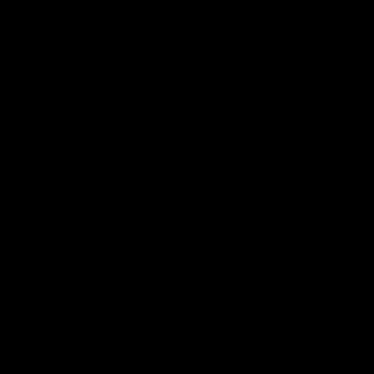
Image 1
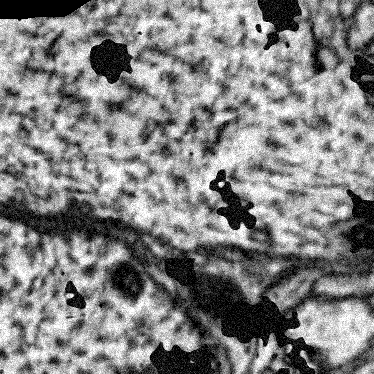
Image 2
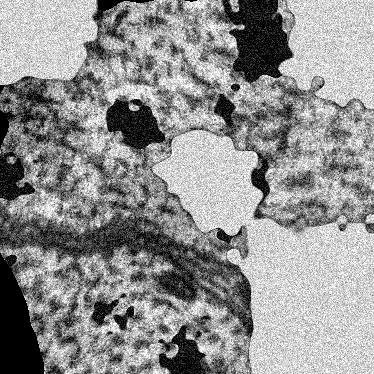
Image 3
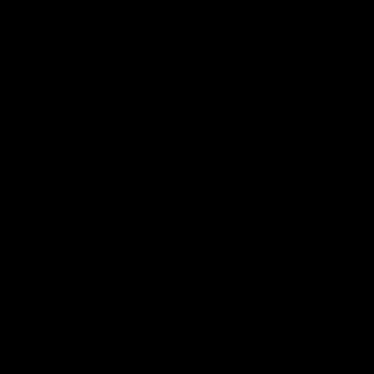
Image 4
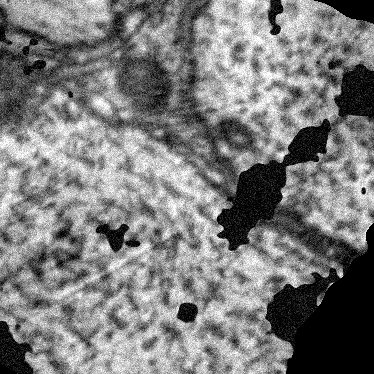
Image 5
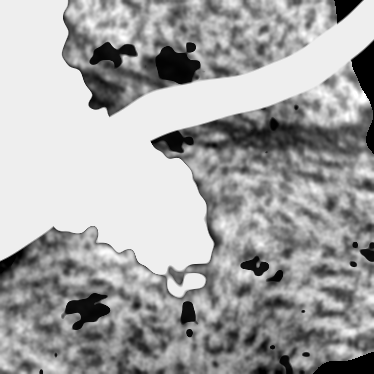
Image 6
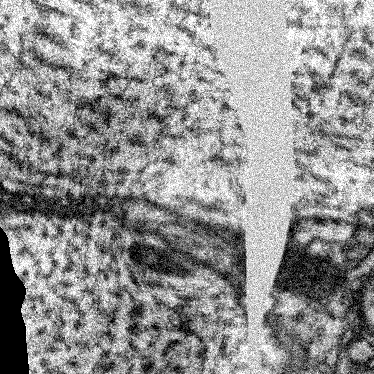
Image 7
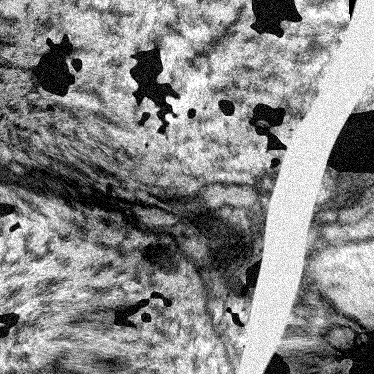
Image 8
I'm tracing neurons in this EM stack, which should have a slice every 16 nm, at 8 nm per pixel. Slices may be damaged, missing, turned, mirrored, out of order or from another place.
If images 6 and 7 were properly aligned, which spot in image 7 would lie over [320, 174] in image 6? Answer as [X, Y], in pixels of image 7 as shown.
[58, 178]

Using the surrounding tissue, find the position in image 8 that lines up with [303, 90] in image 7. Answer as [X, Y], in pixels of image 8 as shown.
[202, 44]

